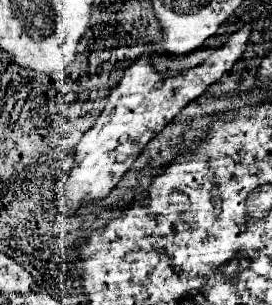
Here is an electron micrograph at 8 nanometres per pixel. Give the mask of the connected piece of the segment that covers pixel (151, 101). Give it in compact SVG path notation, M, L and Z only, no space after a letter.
M252 21L244 23L238 31L228 35L226 43L198 67L186 69L178 73L176 77L164 77L158 73L152 65L152 59L148 53L140 55L126 71L120 83L110 91L108 103L104 111L100 113L94 127L80 139L76 145L76 159L74 167L70 169L66 179L58 179L56 185L56 199L68 199L68 201L56 201L60 215L74 215L82 203L82 199L104 199L116 183L122 179L122 175L130 169L130 165L136 161L136 157L142 153L146 143L164 129L166 123L170 123L190 101L200 97L208 85L216 83L226 71L232 69L232 65L242 57L246 43L252 33Z

